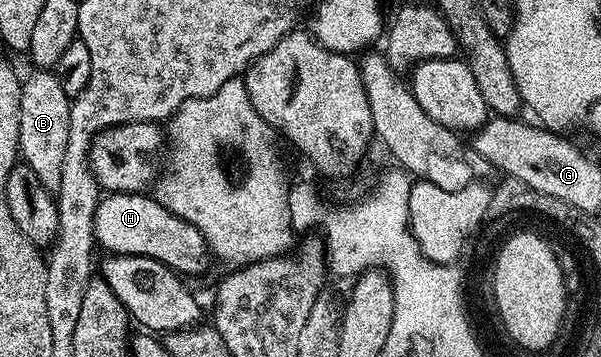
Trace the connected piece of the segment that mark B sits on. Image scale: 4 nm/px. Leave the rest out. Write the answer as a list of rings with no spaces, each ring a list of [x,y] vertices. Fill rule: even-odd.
[[[37,68],[32,71],[30,78],[26,77],[21,83],[21,107],[19,108],[19,144],[20,157],[24,165],[39,176],[41,183],[50,192],[55,192],[63,180],[63,154],[67,152],[67,136],[71,99],[63,92],[56,73],[49,68]]]

